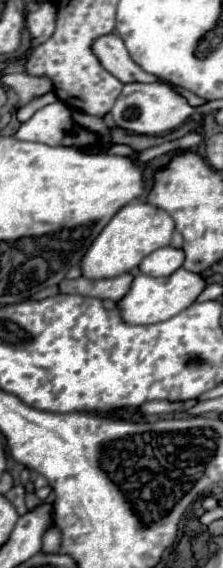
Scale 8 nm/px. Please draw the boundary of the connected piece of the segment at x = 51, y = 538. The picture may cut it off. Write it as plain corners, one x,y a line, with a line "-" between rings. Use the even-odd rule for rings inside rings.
52,526
46,534
44,534
44,552
56,552
60,548
60,542
62,542
62,532
60,528

